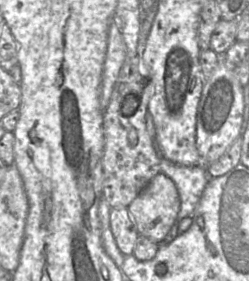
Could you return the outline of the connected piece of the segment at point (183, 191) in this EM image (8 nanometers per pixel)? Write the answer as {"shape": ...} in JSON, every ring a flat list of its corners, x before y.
{"shape":[[152,140,154,149,160,159,161,173,167,175,176,185,180,197,180,209,170,231,159,243,160,246,170,244,179,234,179,223,186,217,192,216,210,177,206,165,182,166,167,160,161,152,157,140]]}

